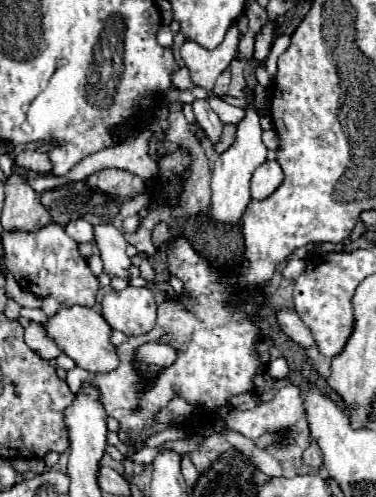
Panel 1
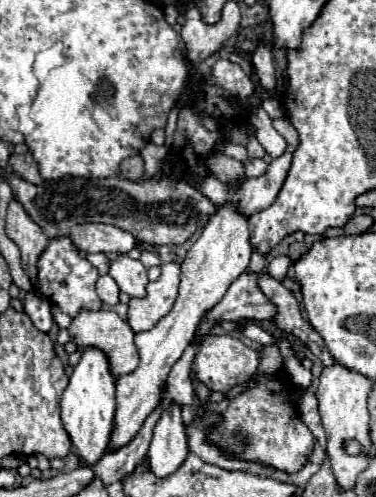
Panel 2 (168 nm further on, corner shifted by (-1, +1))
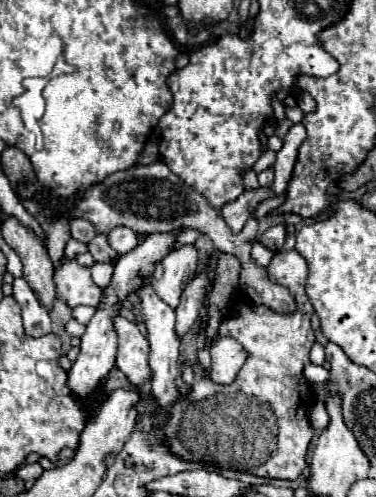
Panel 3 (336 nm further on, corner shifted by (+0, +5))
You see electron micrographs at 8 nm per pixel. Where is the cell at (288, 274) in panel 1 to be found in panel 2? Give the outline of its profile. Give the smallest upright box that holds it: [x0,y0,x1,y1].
[268,257,292,281]

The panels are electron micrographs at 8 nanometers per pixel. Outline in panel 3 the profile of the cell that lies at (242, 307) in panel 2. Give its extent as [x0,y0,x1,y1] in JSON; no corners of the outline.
[254,193,285,220]

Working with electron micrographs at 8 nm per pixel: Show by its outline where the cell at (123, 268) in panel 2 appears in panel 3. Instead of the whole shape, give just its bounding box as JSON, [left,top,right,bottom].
[137,283,179,407]

